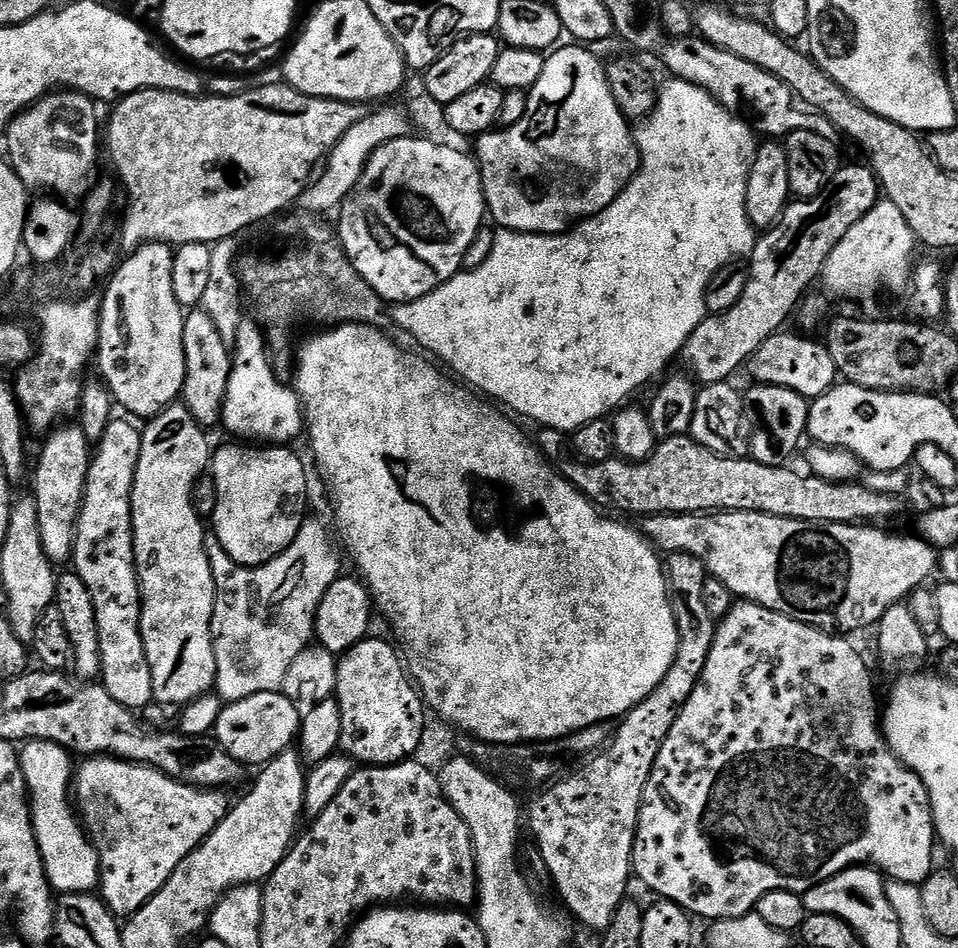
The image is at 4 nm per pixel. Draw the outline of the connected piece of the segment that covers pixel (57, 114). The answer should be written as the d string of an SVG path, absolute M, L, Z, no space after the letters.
M56 90L13 118L6 133L6 156L25 188L68 198L64 196L85 187L84 179L96 164L96 143L102 140L102 120L96 117L95 107L91 96Z

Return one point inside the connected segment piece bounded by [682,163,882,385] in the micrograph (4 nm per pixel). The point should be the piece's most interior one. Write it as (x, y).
(789, 257)

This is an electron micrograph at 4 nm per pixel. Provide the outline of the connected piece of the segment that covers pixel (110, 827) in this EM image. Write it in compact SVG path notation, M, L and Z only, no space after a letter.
M94 756L74 772L74 807L88 839L100 859L99 895L117 918L133 916L178 870L178 866L214 831L228 813L229 793L215 788L195 788L178 782L147 764L131 764L115 756Z

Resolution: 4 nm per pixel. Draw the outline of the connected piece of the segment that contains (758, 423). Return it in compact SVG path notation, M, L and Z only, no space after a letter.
M769 384L752 386L748 393L743 393L742 399L744 424L750 433L751 459L757 460L762 466L785 467L789 463L788 459L795 454L800 439L805 439L808 430L809 401L794 390Z

